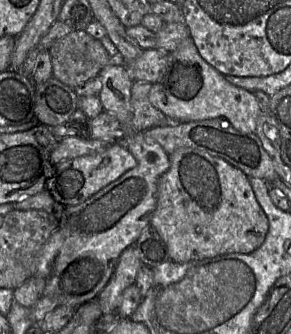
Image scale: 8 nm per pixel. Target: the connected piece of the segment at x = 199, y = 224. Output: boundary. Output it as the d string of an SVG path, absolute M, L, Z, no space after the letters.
M182 147L170 154L170 168L158 180L157 206L150 224L167 243L171 261L186 263L229 253L250 254L264 242L269 230L249 177L224 159L200 149Z

